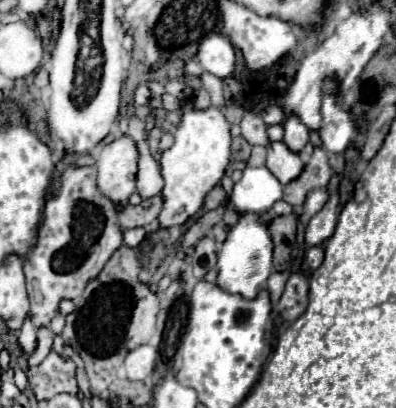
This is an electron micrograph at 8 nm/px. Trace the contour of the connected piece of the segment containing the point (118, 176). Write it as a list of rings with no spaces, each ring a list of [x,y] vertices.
[[[119,136],[95,156],[97,188],[119,210],[129,204],[129,196],[135,192],[137,158],[137,146],[129,136]]]

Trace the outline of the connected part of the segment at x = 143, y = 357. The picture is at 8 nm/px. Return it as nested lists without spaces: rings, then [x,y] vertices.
[[[145,344],[129,352],[125,358],[125,372],[129,380],[145,380],[153,374],[155,370],[155,360],[157,360],[157,348]]]

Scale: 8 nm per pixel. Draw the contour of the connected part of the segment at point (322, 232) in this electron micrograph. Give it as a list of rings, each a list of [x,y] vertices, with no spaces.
[[[333,180],[331,186],[327,186],[327,192],[329,192],[327,204],[309,220],[309,224],[305,228],[305,244],[307,246],[321,246],[335,232],[337,214],[339,214],[339,210],[337,210],[337,206],[339,206],[337,180]]]

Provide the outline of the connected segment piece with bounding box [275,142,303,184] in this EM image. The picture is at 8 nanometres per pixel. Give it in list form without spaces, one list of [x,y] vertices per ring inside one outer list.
[[[279,142],[279,172],[275,174],[275,178],[281,184],[287,184],[299,176],[301,168],[303,168],[301,158],[293,156],[293,152],[289,152],[289,148],[285,148],[283,142]]]

